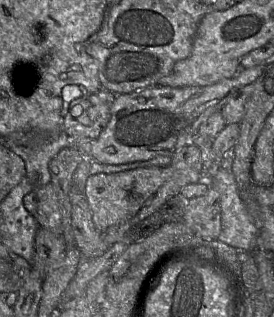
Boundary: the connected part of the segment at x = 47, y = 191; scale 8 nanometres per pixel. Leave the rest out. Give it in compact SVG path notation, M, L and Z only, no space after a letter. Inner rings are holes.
M52 183L37 185L24 196L23 203L41 228L62 235L62 213Z

